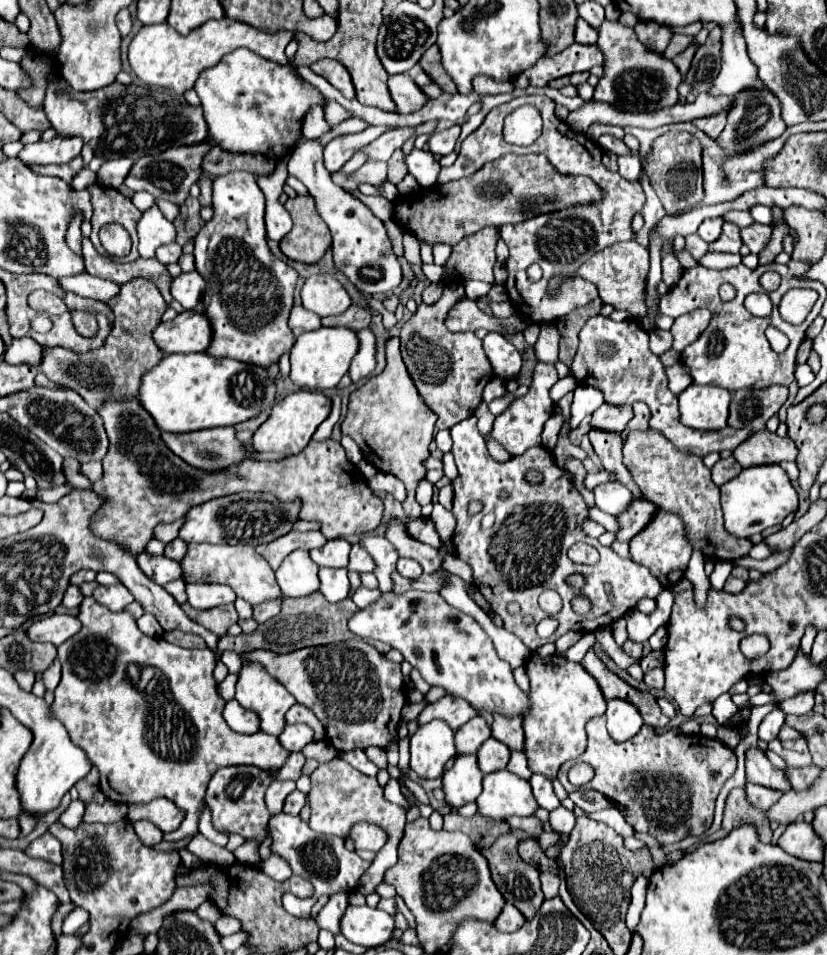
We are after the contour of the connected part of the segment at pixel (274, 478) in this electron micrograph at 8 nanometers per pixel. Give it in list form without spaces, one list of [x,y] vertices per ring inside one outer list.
[[[132,398],[130,402],[106,400],[98,414],[106,426],[110,450],[102,460],[104,478],[94,482],[94,492],[108,498],[108,502],[92,520],[92,530],[96,530],[96,534],[102,532],[104,538],[128,542],[128,548],[134,556],[140,554],[140,550],[146,550],[146,544],[154,538],[154,528],[160,522],[174,522],[186,516],[192,506],[240,490],[272,492],[282,502],[300,498],[300,518],[318,520],[322,524],[320,532],[326,538],[366,534],[382,520],[382,500],[366,486],[364,476],[346,458],[340,442],[312,440],[300,454],[282,462],[248,460],[232,470],[222,470],[220,474],[204,474],[170,452],[160,438],[156,422],[144,410],[138,398]]]

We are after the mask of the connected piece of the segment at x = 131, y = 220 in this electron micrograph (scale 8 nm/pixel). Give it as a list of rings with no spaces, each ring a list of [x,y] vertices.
[[[92,184],[92,206],[94,206],[94,214],[92,214],[92,234],[90,240],[94,244],[94,248],[102,254],[102,256],[110,256],[100,240],[98,240],[98,230],[102,228],[104,222],[120,222],[132,236],[132,252],[124,258],[116,258],[116,262],[134,262],[140,257],[138,252],[138,234],[137,222],[142,216],[142,212],[132,204],[132,200],[124,198],[118,190],[114,188],[104,188],[100,184]]]

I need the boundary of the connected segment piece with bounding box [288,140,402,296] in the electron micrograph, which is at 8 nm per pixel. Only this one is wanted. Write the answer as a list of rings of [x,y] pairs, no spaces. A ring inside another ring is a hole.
[[[306,140],[294,150],[288,162],[288,174],[302,180],[310,196],[314,198],[316,210],[320,218],[326,222],[332,236],[332,254],[334,254],[336,268],[364,294],[374,296],[394,290],[402,282],[402,268],[396,254],[392,252],[392,244],[386,234],[384,222],[376,218],[368,210],[368,206],[364,206],[360,200],[356,200],[354,196],[350,196],[346,190],[342,190],[330,180],[330,172],[326,170],[322,158],[322,146],[316,140]],[[366,268],[374,268],[374,270],[378,268],[378,278],[368,276],[364,272]]]

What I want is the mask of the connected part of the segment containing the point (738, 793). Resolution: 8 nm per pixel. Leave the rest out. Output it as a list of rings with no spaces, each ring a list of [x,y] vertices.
[[[734,788],[728,798],[726,798],[726,808],[724,808],[724,820],[722,820],[722,828],[726,832],[730,832],[732,828],[744,824],[744,822],[752,822],[758,826],[758,836],[764,844],[768,844],[772,840],[772,828],[768,822],[766,812],[754,808],[748,798],[744,788]]]

